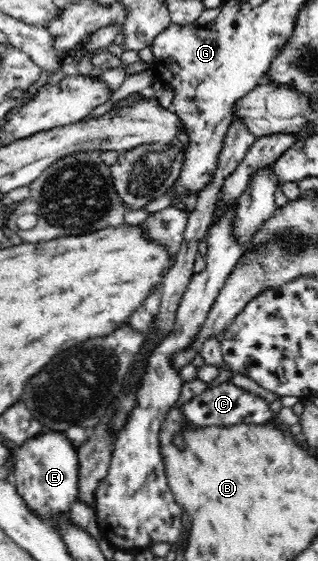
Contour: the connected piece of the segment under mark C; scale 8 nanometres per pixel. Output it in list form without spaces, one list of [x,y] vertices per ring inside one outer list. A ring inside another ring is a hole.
[[[219,380],[208,387],[203,393],[197,395],[192,401],[185,403],[181,407],[183,423],[181,429],[175,431],[173,443],[183,445],[184,435],[187,432],[196,431],[197,428],[209,426],[234,426],[237,424],[263,425],[275,421],[275,416],[271,412],[270,404],[259,395],[248,392],[237,387],[233,381]]]

